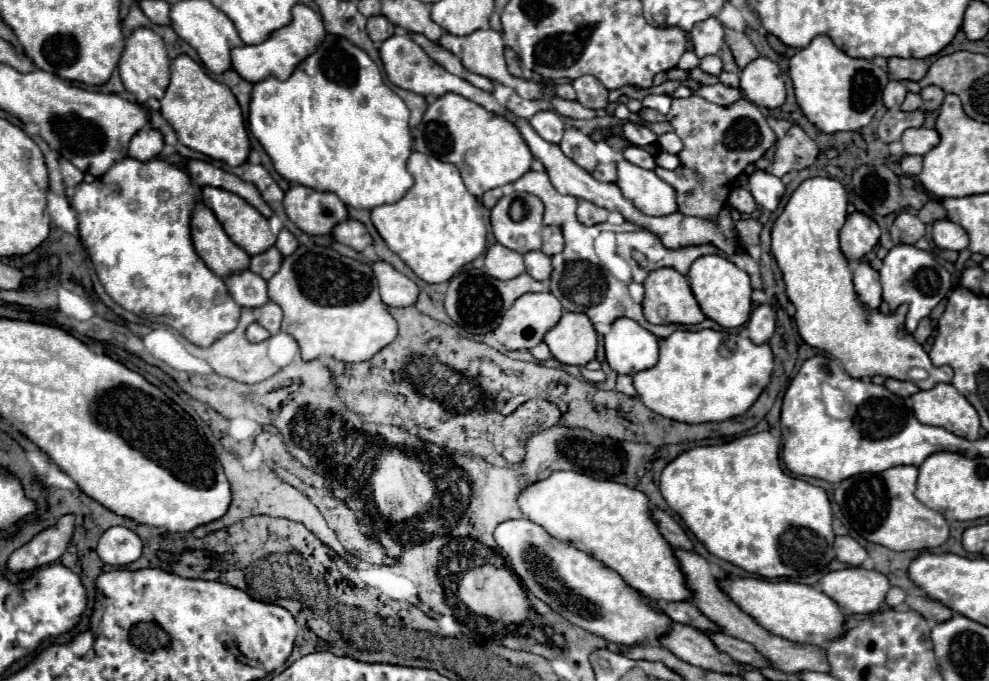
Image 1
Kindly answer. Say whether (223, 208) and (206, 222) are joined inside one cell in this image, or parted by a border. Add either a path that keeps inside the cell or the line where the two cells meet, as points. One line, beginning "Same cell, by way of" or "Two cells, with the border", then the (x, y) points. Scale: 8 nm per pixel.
Two cells, with the border (201, 200), (206, 207), (209, 207), (214, 212), (226, 235), (240, 249), (243, 249), (251, 256)

